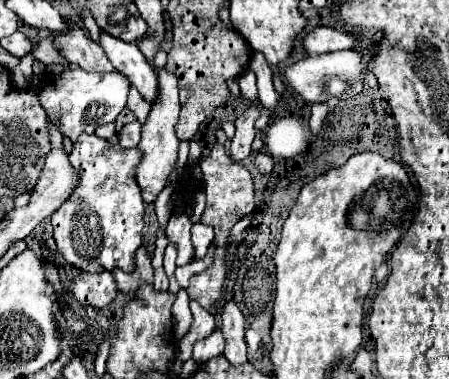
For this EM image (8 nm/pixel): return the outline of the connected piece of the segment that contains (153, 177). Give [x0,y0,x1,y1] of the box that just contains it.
[137,69,181,203]

